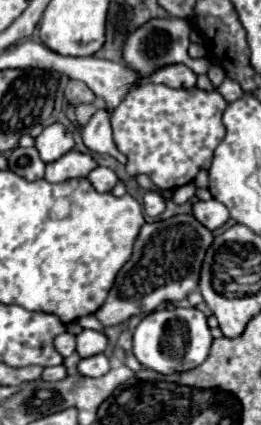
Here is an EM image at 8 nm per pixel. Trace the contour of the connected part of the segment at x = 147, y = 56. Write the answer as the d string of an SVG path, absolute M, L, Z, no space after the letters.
M154 18L152 22L146 22L144 26L140 26L140 30L136 30L134 34L130 34L126 38L124 50L122 50L124 62L128 66L132 66L134 70L138 70L142 76L148 76L148 74L152 74L154 70L158 70L162 66L178 64L178 62L180 64L186 64L196 74L206 74L210 62L206 58L194 60L194 58L188 56L188 46L190 46L188 34L190 34L190 28L188 28L186 20L180 20L180 18L164 18L164 20L158 20L158 18Z

